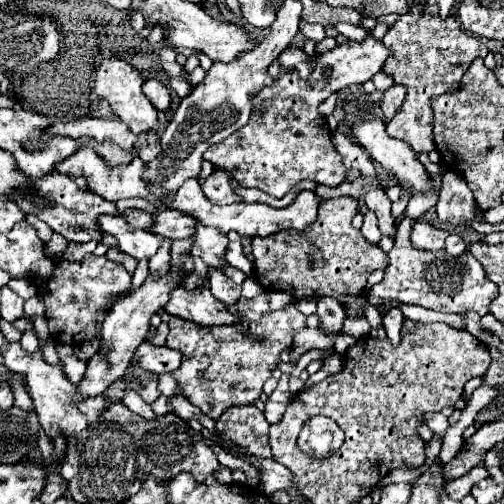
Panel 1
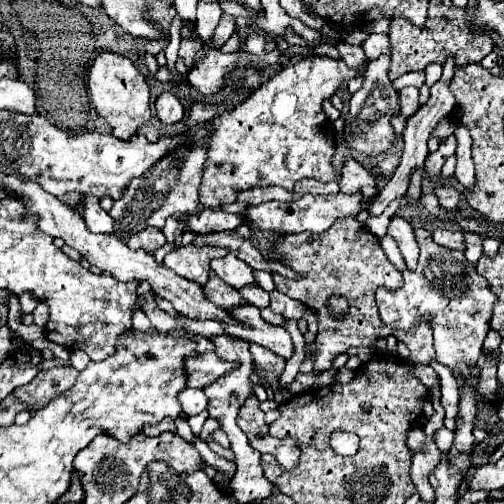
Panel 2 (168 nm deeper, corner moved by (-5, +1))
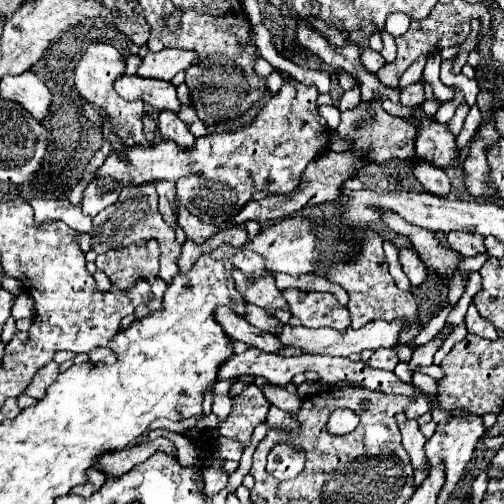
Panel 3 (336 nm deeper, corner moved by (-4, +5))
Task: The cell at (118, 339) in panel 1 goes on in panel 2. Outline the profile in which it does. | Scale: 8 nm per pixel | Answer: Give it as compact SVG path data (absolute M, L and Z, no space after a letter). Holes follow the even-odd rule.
M179 246L173 252L169 252L163 260L163 266L175 270L175 274L179 274L181 278L193 278L193 282L197 284L205 284L209 278L209 262L213 258L225 256L229 252L229 248L217 248L217 246Z

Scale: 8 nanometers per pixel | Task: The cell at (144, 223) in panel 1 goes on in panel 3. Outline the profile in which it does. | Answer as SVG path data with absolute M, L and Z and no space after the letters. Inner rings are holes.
M148 240L144 244L130 244L128 248L98 254L96 266L104 270L116 286L128 290L134 286L136 280L158 276L158 256L158 242Z

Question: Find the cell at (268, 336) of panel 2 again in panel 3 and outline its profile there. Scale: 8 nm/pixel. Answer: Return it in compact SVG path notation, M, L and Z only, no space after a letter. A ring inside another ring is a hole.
M374 320L368 322L364 328L346 328L346 332L334 330L334 328L292 328L290 324L282 324L282 330L276 332L278 340L284 346L294 346L300 348L304 354L330 354L330 356L350 356L354 352L362 352L362 350L378 350L378 348L392 348L396 344L396 334L400 332L402 322L394 320L394 322L384 322L384 320Z

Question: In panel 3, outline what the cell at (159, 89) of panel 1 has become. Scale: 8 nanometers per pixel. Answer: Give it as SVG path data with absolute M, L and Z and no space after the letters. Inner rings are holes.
M162 110L158 116L158 130L164 138L176 140L176 144L180 144L180 148L188 148L194 144L194 136L188 130L188 126L178 118L176 112L172 110Z

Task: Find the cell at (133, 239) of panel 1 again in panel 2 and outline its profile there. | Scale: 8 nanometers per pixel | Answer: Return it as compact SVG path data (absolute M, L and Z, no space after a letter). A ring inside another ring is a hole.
M83 196L83 200L85 200L85 204L83 204L81 218L85 220L87 228L91 232L109 232L109 230L113 230L111 216L99 206L99 198L97 196Z

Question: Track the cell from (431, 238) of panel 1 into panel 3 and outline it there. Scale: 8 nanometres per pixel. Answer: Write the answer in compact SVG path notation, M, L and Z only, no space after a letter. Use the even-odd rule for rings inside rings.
M448 232L446 234L448 246L458 250L462 256L474 256L478 252L486 252L482 240L484 240L482 236L476 236L470 232Z

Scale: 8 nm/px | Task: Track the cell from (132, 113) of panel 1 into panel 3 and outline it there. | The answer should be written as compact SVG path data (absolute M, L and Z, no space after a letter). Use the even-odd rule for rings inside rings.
M98 42L98 44L92 44L80 58L80 62L76 64L76 88L78 92L82 94L82 98L88 102L88 104L94 104L98 106L102 112L104 112L104 120L102 120L102 132L104 132L104 138L110 136L110 132L126 146L134 146L134 144L142 144L143 146L151 146L152 143L146 141L144 132L142 132L142 116L144 116L144 102L142 100L124 100L116 94L114 90L114 82L124 76L124 56L112 46L112 44L106 44L106 42Z

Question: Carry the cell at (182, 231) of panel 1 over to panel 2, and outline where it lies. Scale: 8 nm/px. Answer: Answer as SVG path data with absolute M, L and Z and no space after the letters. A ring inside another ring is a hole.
M203 210L199 214L187 216L187 228L191 232L199 232L199 234L235 230L241 224L245 224L245 216L223 212L223 210Z

